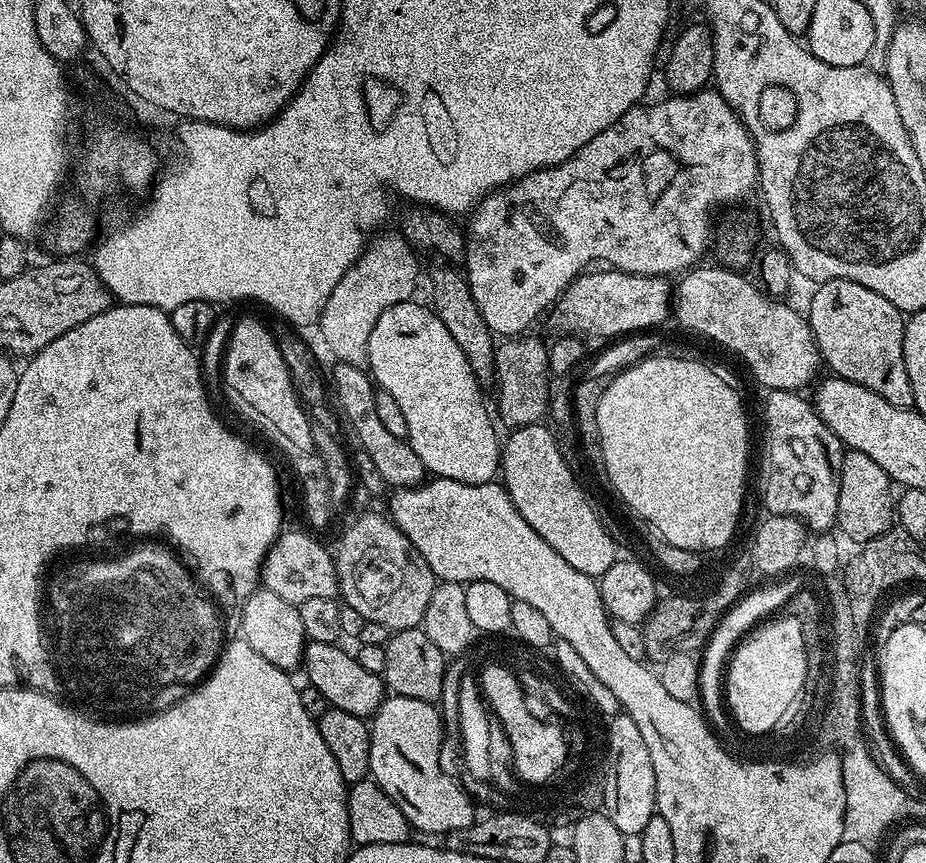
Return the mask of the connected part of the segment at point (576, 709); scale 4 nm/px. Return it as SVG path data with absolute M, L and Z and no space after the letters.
M588 688L576 694L566 708L567 717L558 722L560 744L564 744L564 756L560 756L560 764L552 768L552 773L544 776L544 780L528 780L528 776L520 773L520 764L516 764L516 751L512 750L508 770L516 788L508 791L506 796L519 801L524 806L523 811L537 823L550 826L568 826L584 815L599 811L603 807L610 772L608 723L617 714L603 709L595 696L588 692Z

